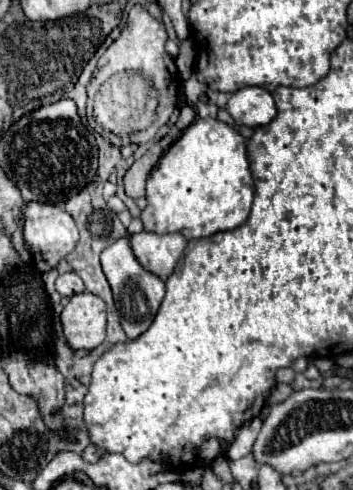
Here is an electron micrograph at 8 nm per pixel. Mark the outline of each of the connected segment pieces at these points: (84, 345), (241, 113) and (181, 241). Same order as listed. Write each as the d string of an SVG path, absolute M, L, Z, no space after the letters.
M77 293L61 313L61 325L71 349L93 351L105 341L105 303L93 293Z
M243 87L227 101L227 111L237 125L263 127L277 115L273 95L263 87Z
M141 231L131 235L131 247L139 263L159 275L163 281L171 275L171 269L177 265L187 239L181 233L151 233Z

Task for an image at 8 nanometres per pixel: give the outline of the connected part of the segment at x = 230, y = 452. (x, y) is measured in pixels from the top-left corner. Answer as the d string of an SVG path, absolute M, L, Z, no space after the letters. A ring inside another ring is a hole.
M259 417L251 419L249 423L245 423L245 425L239 429L237 439L229 445L225 457L227 457L229 461L235 461L235 459L241 459L241 457L249 455L251 449L253 449L253 443L255 443L255 437L257 437L259 429L261 429L261 419L259 419Z

